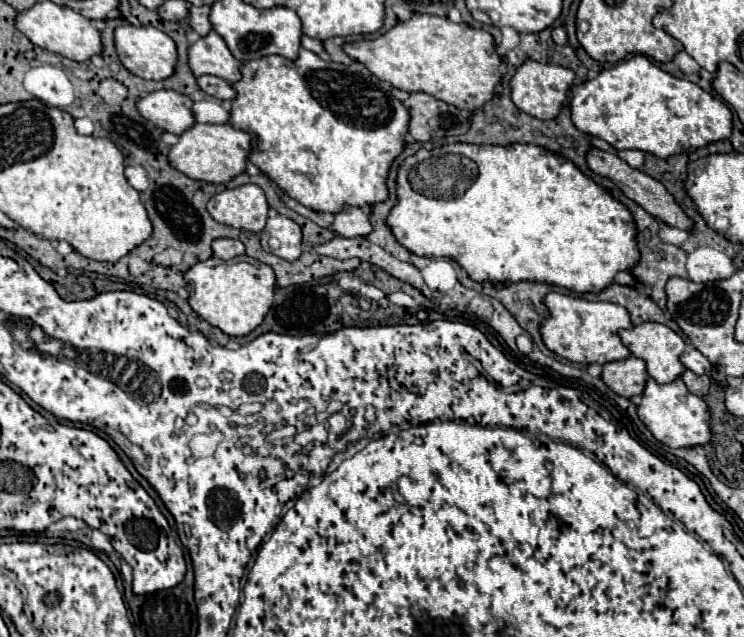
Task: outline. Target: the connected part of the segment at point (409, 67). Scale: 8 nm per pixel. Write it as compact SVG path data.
M415 13L409 21L399 21L391 31L383 33L377 39L359 39L353 43L345 43L343 51L363 63L381 81L389 81L393 87L407 93L429 93L449 105L455 105L457 109L483 109L497 95L497 85L501 83L501 57L495 49L493 35L483 29L473 29L467 23L453 23L447 17Z

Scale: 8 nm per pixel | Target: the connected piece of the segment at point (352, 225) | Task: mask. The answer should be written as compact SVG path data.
M343 207L343 211L335 215L333 229L343 237L367 237L367 233L371 233L369 213L359 207Z

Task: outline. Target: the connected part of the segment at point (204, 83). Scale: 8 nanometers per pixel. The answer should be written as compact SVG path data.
M203 75L197 79L199 81L199 87L215 97L215 99L221 99L221 101L231 101L231 97L235 97L235 89L231 89L231 83L227 83L225 79L221 77L211 77L211 75Z

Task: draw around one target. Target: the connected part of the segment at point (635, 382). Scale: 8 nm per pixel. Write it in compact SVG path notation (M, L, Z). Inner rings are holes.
M627 357L621 361L611 361L603 365L601 379L621 397L639 397L643 395L645 383L649 379L647 365L639 357Z

